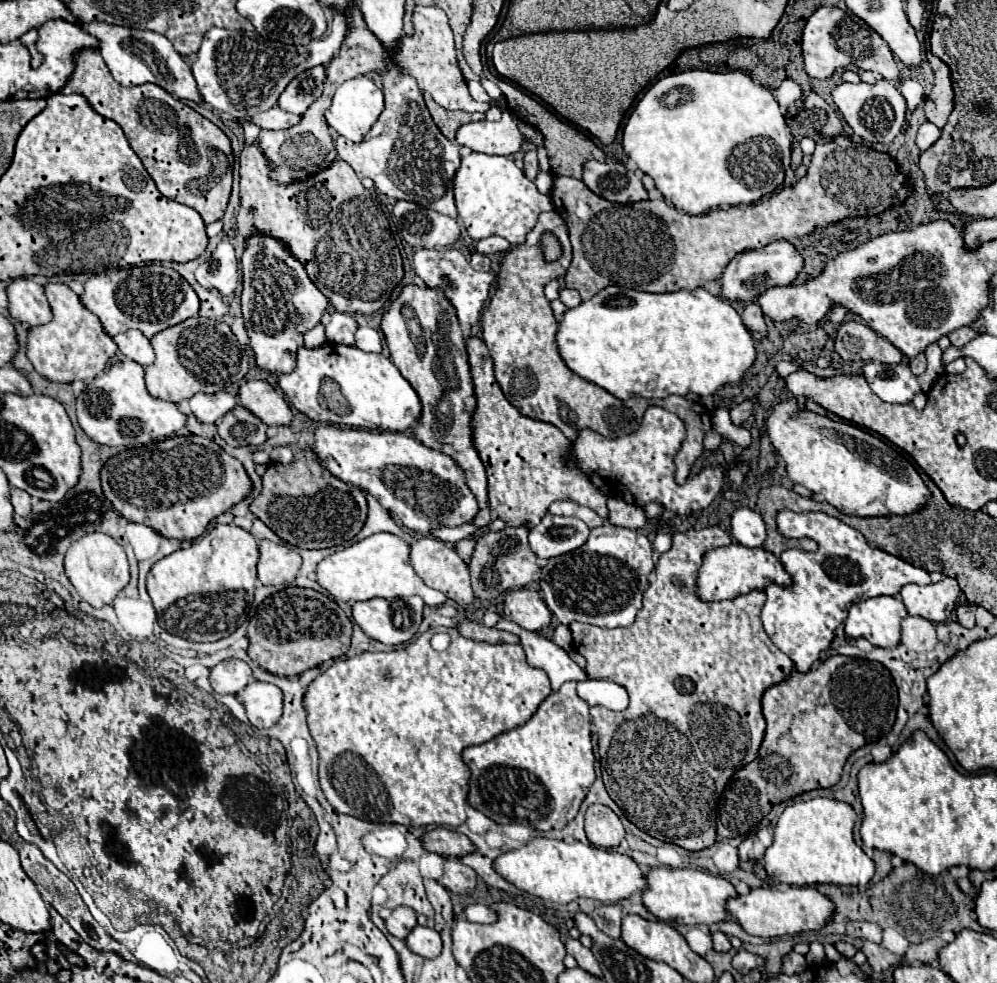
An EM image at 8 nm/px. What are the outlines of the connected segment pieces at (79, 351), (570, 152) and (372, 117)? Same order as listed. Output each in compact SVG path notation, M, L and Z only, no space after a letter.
M50 283L44 289L50 301L54 319L46 325L30 327L26 355L32 361L34 369L42 377L50 381L58 381L58 383L72 383L76 379L86 381L86 379L98 377L106 369L114 353L118 351L116 341L102 329L102 323L98 321L98 317L94 317L94 313L90 313L80 303L80 297L70 287Z
M494 77L494 81L496 81L496 85L502 89L504 97L508 99L510 111L512 111L518 119L534 125L534 127L544 135L546 147L548 147L548 157L550 157L550 167L552 167L552 173L554 173L554 175L568 175L568 177L582 179L582 165L584 165L586 161L590 161L590 159L604 161L604 159L606 159L606 153L604 153L588 135L584 135L584 133L578 131L576 127L564 123L564 121L562 121L560 117L556 117L550 109L546 109L542 103L538 103L534 97L530 97L528 93L520 91L518 87L514 87L514 85L506 83L506 81L498 81L498 77Z
M362 75L362 77L350 79L350 81L344 81L344 83L336 89L334 99L332 99L332 107L330 107L324 115L326 115L328 125L330 125L336 133L340 133L340 135L348 137L350 141L358 143L358 141L362 141L362 137L372 129L372 125L374 125L374 121L380 117L382 109L384 109L384 93L382 93L382 89L376 87L370 77L364 77L364 75Z

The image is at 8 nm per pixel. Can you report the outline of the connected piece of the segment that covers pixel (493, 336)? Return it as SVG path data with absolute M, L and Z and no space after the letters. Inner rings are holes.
M556 211L542 213L536 227L528 233L526 243L506 253L500 265L496 293L482 315L482 337L494 361L496 381L500 383L510 403L518 407L522 415L556 425L568 437L568 441L576 439L578 429L594 429L608 439L628 435L640 427L642 415L650 405L664 407L676 413L686 425L686 439L676 455L676 469L678 469L676 473L688 475L694 461L702 455L704 435L712 427L706 407L686 401L680 395L670 395L664 399L630 397L628 403L618 401L618 397L606 393L606 389L594 385L592 381L582 381L582 377L566 369L566 363L558 353L558 345L554 345L558 321L552 309L546 307L548 301L544 297L544 285L556 277L562 277L570 265L570 259L572 259L572 247L568 241L568 229L564 219ZM546 231L554 233L562 245L562 255L554 261L548 261L544 257L540 245L540 239Z

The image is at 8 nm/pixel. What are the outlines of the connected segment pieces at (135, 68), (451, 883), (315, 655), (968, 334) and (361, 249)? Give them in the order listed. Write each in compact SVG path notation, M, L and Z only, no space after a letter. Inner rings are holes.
M82 23L82 27L100 39L100 55L104 57L112 77L124 85L142 85L142 83L156 83L168 93L172 93L178 99L192 99L200 101L196 81L192 77L190 65L182 59L182 55L172 47L172 43L154 31L140 31L140 29L128 29L118 25L106 25L104 23Z
M446 859L446 871L442 875L442 879L438 879L446 889L450 889L452 893L464 895L464 893L472 893L476 889L476 881L478 875L474 873L474 869L470 869L468 865L462 865L462 861L458 859Z
M284 587L266 597L248 625L248 655L262 669L276 675L300 675L306 669L328 663L342 657L350 649L352 619L340 609L340 605L314 589Z
M960 327L960 329L956 329L956 331L950 333L950 341L952 341L954 347L962 349L962 345L970 343L970 341L972 341L974 337L978 337L978 335L980 335L980 333L978 333L974 327Z
M258 143L246 145L238 163L242 207L236 223L244 237L258 231L282 239L304 263L310 279L330 299L336 311L370 315L388 303L392 289L404 275L402 257L382 207L380 211L374 207L374 213L370 209L374 193L360 183L346 161L336 159L328 169L320 169L306 177L306 181L294 181L294 185L278 185L270 177L270 161L266 161ZM344 205L352 205L348 217L340 215Z

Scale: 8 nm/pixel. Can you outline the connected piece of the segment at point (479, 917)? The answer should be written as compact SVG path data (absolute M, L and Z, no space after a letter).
M472 903L464 909L464 915L468 921L476 921L476 923L492 923L496 919L496 913L480 903Z

